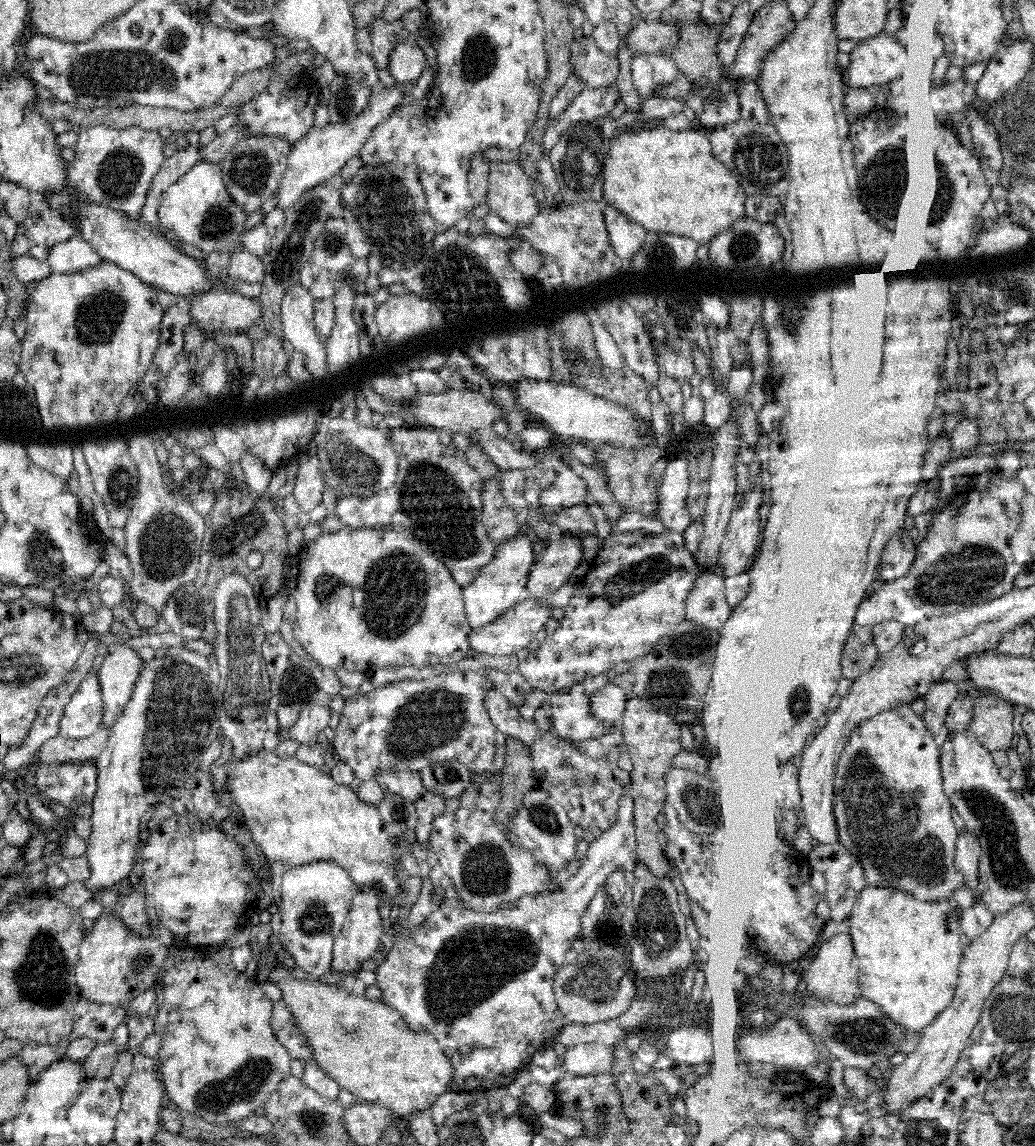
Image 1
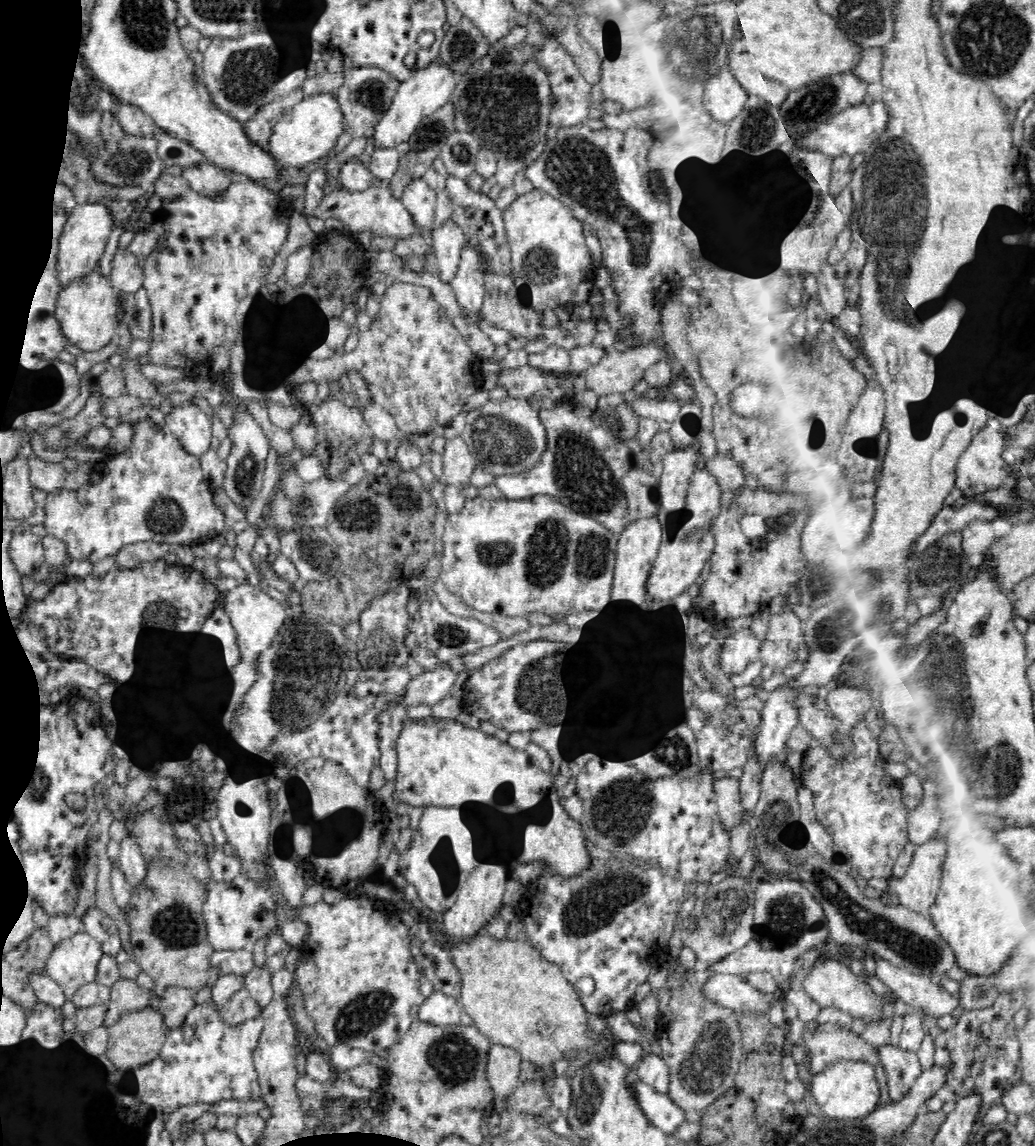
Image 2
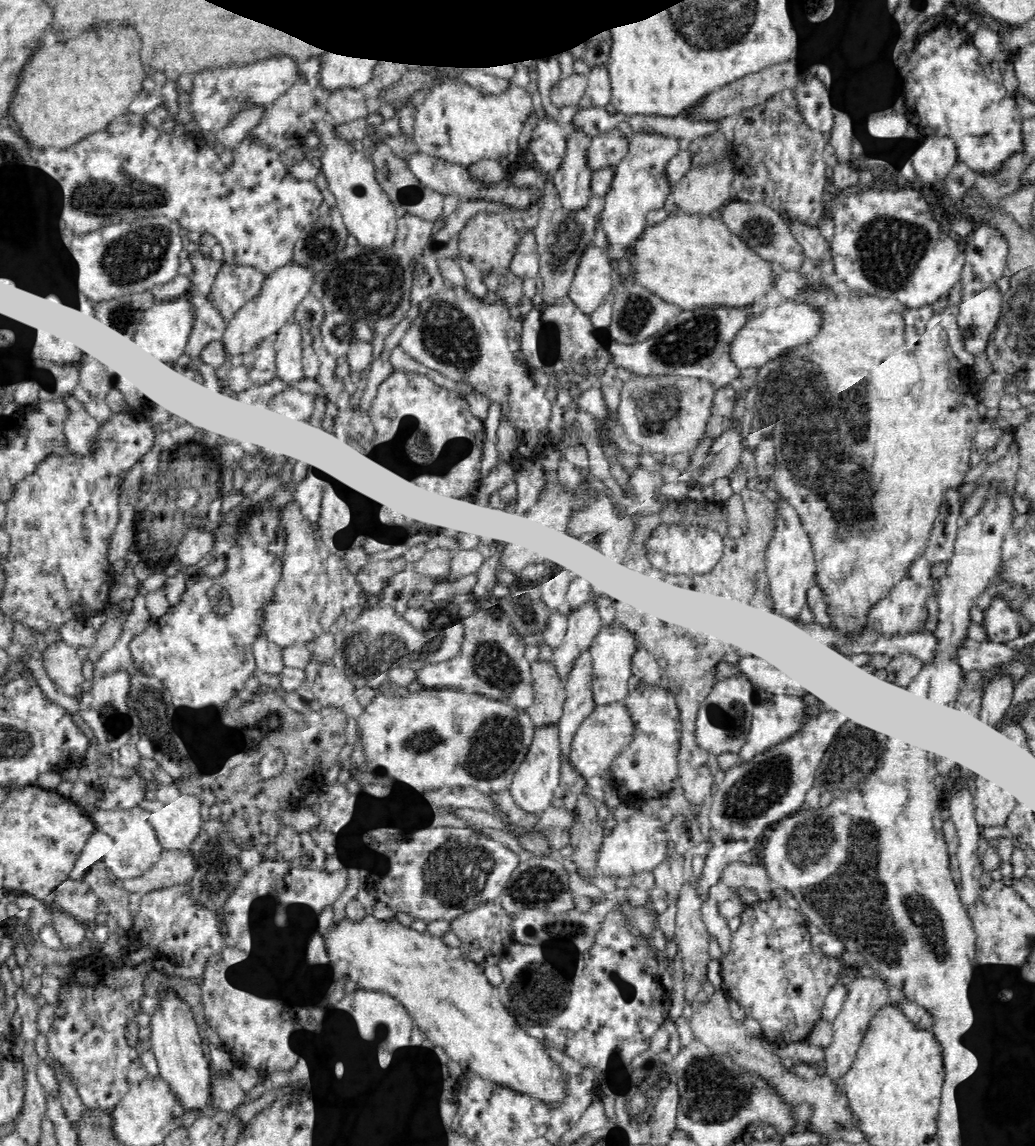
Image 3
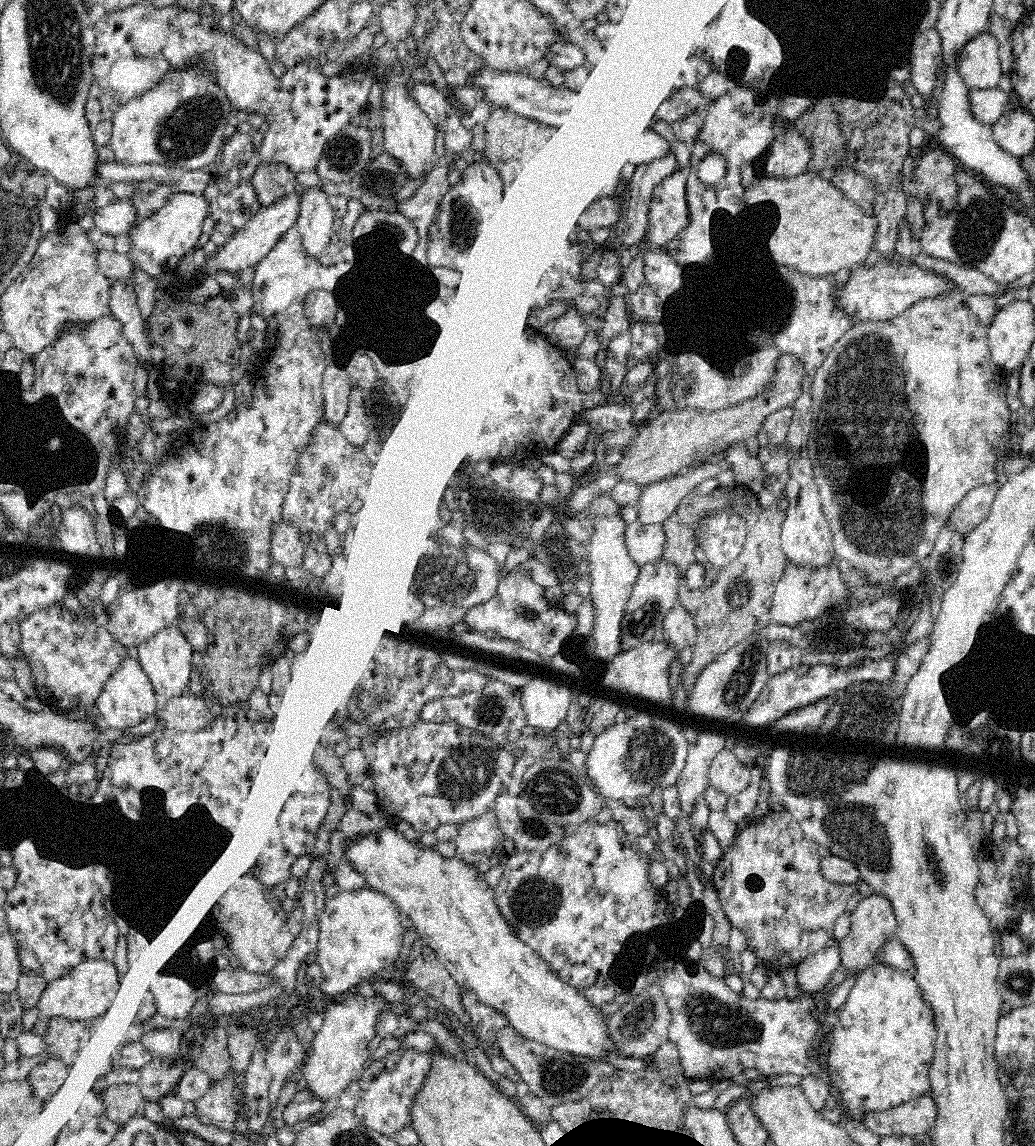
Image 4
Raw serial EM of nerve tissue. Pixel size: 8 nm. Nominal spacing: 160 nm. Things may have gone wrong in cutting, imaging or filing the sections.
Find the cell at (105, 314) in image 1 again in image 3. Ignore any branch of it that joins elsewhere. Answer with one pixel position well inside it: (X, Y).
(60, 524)

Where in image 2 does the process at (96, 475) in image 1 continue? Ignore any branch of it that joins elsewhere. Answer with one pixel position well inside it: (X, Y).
(247, 465)

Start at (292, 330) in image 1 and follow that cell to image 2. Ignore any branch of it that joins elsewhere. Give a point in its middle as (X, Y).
(419, 198)

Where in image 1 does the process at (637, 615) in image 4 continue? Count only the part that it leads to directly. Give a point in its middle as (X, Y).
(562, 557)

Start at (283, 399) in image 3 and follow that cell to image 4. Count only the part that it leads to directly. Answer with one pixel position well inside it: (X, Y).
(322, 307)

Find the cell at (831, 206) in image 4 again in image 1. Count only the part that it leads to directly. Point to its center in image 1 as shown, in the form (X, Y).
(665, 181)

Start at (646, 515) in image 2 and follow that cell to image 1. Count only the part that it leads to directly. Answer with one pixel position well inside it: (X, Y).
(499, 517)

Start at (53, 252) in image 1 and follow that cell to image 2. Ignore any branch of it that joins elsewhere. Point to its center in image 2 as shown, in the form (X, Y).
(210, 181)

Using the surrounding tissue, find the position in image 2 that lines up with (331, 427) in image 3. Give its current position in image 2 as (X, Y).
(456, 246)

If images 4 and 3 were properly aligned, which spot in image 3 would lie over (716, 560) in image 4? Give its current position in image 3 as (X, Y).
(698, 575)

